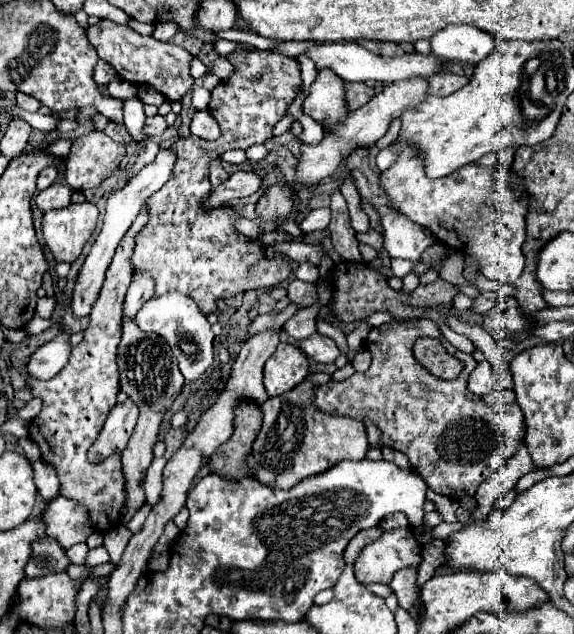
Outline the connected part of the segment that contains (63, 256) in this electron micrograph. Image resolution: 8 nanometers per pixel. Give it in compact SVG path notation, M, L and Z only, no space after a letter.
M89 201L51 209L43 215L43 235L55 261L73 263L97 225L97 207Z

